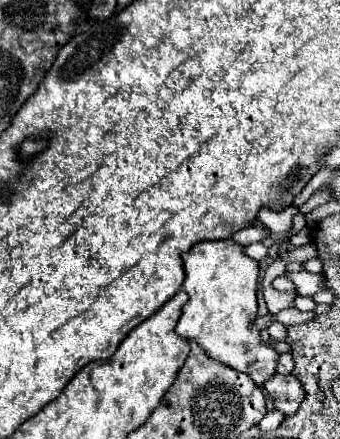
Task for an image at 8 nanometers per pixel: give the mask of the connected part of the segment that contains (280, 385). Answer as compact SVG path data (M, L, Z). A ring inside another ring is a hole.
M278 373L270 381L266 381L264 389L274 399L274 409L284 413L284 417L294 415L304 399L304 389L294 375L280 375Z

